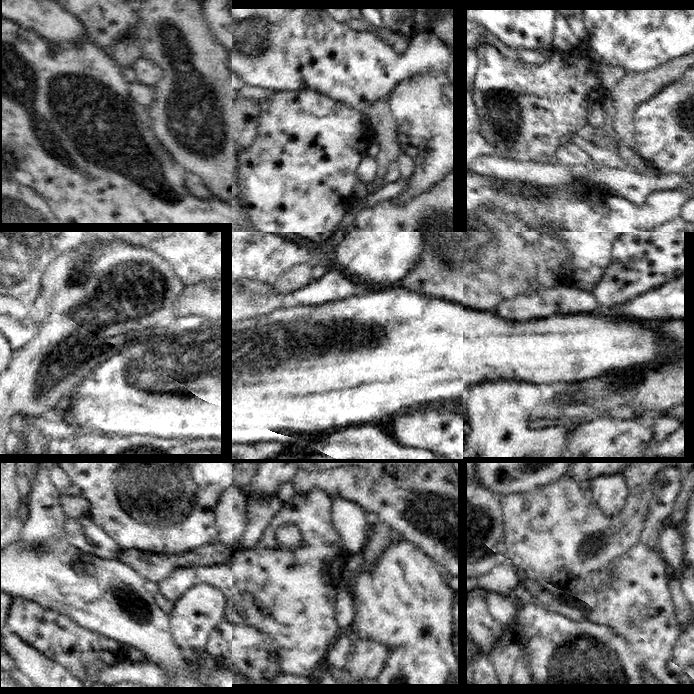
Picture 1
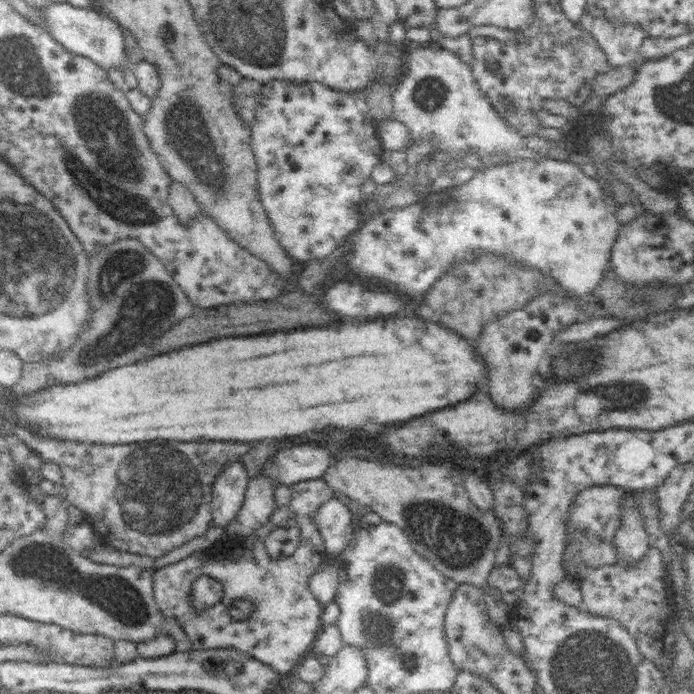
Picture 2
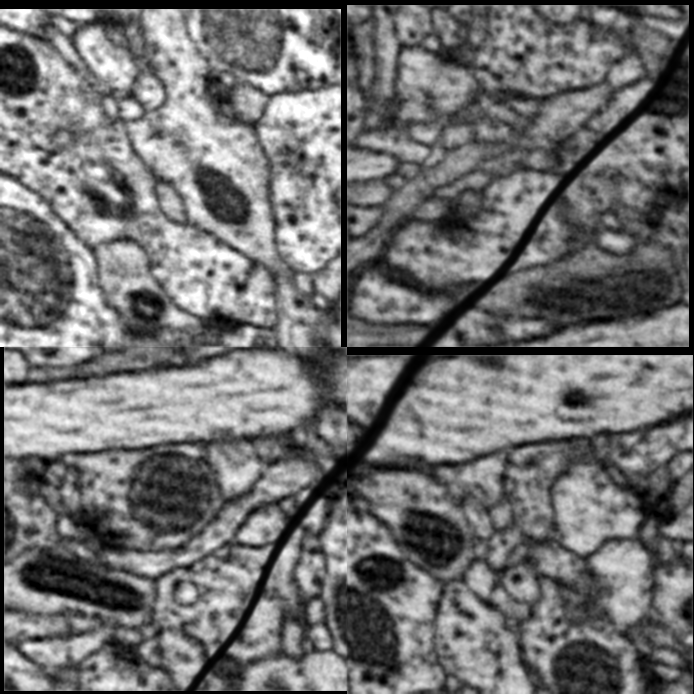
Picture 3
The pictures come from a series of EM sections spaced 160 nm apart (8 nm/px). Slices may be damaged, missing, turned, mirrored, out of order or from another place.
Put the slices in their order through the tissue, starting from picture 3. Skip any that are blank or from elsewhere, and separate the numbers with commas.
3, 2, 1

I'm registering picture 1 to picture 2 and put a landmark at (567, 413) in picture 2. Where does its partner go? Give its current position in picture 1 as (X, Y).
(550, 402)

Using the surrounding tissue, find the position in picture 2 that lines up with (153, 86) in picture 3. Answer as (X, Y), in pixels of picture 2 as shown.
(155, 74)

